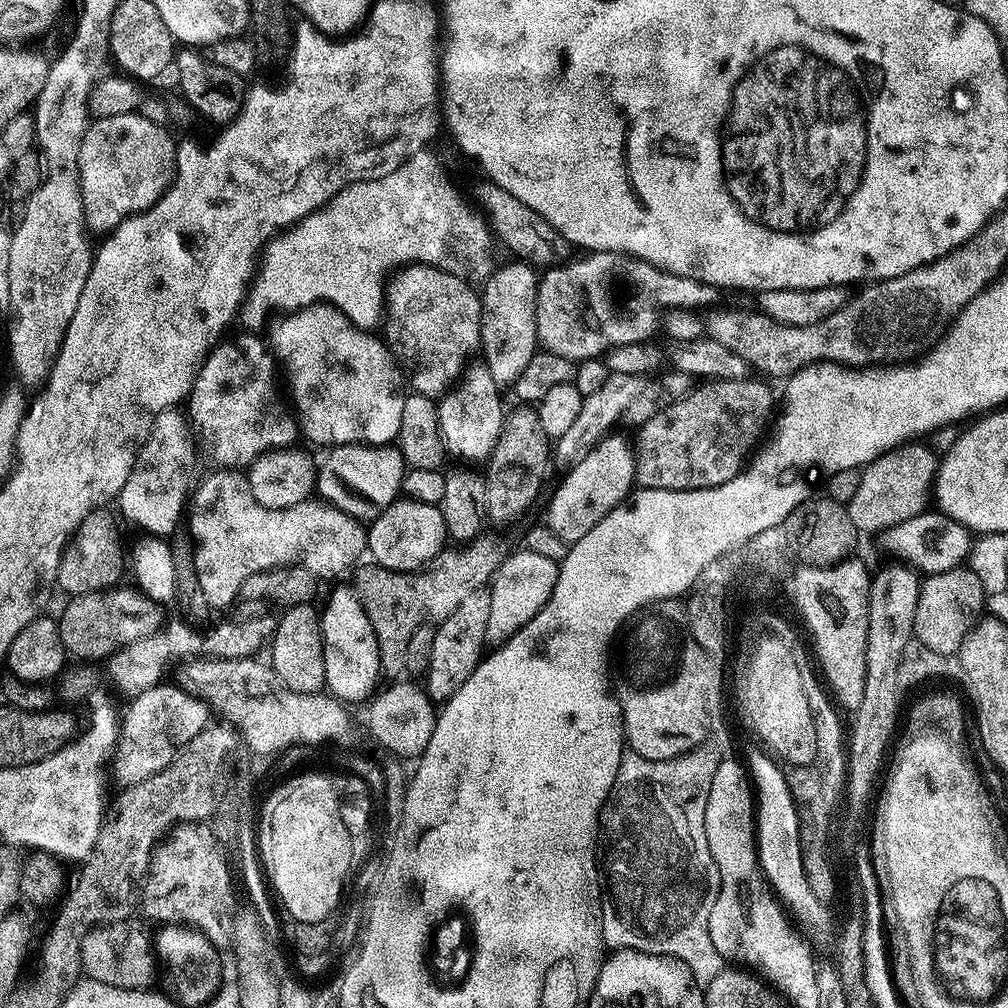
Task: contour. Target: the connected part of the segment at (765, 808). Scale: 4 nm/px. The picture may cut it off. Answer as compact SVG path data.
M767 754L750 757L746 760L746 768L755 780L759 780L759 787L754 793L754 815L756 847L764 875L767 876L768 883L781 905L802 929L803 935L816 946L826 943L828 939L829 943L834 936L834 928L831 928L832 916L828 913L829 905L820 900L818 894L810 890L810 882L806 882L806 870L802 866L800 853L799 814L795 798L792 797L792 791L784 777L784 769Z

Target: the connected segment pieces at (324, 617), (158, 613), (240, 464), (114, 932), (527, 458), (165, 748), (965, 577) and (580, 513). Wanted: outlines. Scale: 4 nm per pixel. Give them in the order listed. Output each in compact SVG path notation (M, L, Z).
M348 587L336 588L328 596L328 605L319 613L320 641L324 647L324 682L327 691L349 705L367 701L377 691L376 683L382 680L380 647L370 620L361 608L361 602Z
M113 586L103 592L84 592L81 596L73 596L67 601L69 604L61 610L60 616L58 615L58 623L62 634L62 646L69 657L77 656L80 659L77 661L88 662L84 660L90 659L91 656L100 656L103 652L111 653L117 646L135 644L141 636L152 636L160 631L166 620L165 609L135 587L120 587Z
M229 335L221 339L204 357L204 362L196 374L196 381L192 383L192 391L186 397L186 419L191 431L204 439L205 454L220 470L247 469L248 465L253 464L264 452L295 445L296 436L298 437L298 421L290 411L289 405L268 397L276 392L276 372L278 376L278 364L274 359L273 349L269 348L259 335L241 335Z
M121 922L96 926L81 935L80 966L87 979L106 982L106 986L119 988L147 989L151 985L148 983L151 982L156 968L158 972L157 957L150 947L149 937L147 940L138 929L131 928L130 925L131 923Z
M516 406L507 413L504 421L504 429L494 446L494 450L488 455L486 467L483 469L484 477L484 507L483 511L496 524L508 524L523 514L524 510L531 504L532 499L540 490L540 475L544 472L544 462L550 458L550 440L545 436L542 426L538 422L538 414L535 407Z
M161 682L137 691L131 697L132 705L123 709L120 737L110 761L110 776L112 772L120 786L137 784L161 772L175 756L187 749L184 747L188 743L189 747L199 737L209 723L210 709L207 703L172 684Z
M966 566L925 575L920 582L918 607L914 609L915 639L920 640L922 646L930 646L930 650L938 650L938 654L959 653L971 629L985 615L984 600L986 593L982 582L978 582L978 577Z
M614 435L604 436L575 461L567 469L569 472L565 474L564 481L553 490L548 500L546 525L569 546L590 534L590 530L594 530L594 526L598 526L598 522L602 522L602 518L606 518L606 514L610 514L610 510L619 506L633 491L636 479L633 445L629 437L627 440L624 436Z

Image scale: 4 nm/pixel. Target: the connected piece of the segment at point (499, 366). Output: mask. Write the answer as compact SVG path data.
M513 262L504 264L482 287L480 297L480 346L479 351L484 352L482 363L490 370L490 378L498 386L511 386L526 370L530 358L538 351L536 339L536 286L538 272L535 267L525 262Z

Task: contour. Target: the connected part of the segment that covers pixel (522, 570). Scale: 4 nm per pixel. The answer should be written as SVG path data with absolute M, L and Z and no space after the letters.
M527 550L519 551L505 556L490 581L490 618L486 621L485 641L492 646L506 643L526 626L526 622L530 622L530 618L534 618L534 614L544 609L558 582L560 566L557 561Z

